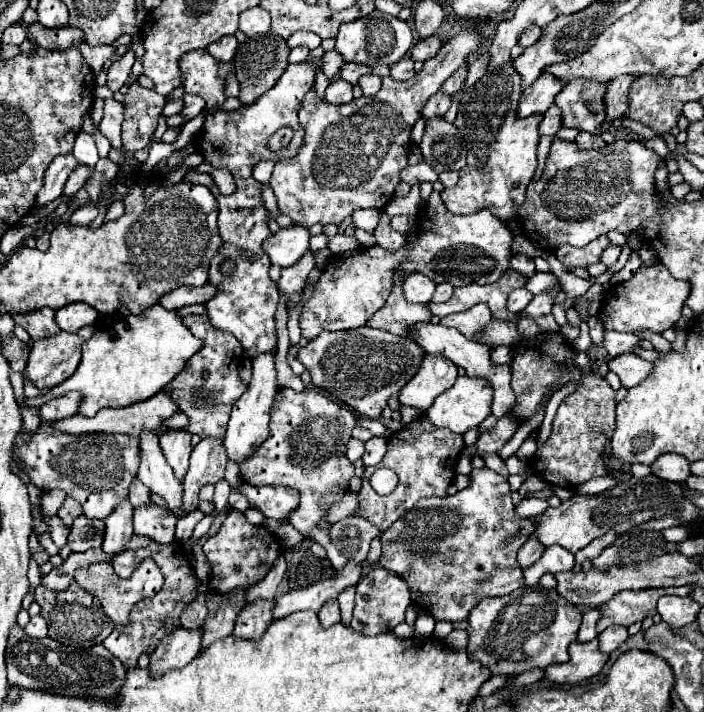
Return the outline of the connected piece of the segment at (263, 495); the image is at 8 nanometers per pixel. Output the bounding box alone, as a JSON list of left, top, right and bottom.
[237,483,297,519]

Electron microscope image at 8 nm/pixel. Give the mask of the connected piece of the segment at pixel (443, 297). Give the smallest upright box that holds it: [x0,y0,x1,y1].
[431,283,453,303]

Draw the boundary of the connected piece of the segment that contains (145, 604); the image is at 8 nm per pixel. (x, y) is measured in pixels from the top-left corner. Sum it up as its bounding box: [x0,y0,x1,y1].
[103,543,197,669]

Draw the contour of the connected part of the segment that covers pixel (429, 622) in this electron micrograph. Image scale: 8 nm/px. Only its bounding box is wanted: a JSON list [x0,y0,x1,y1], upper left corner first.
[414,614,436,636]

